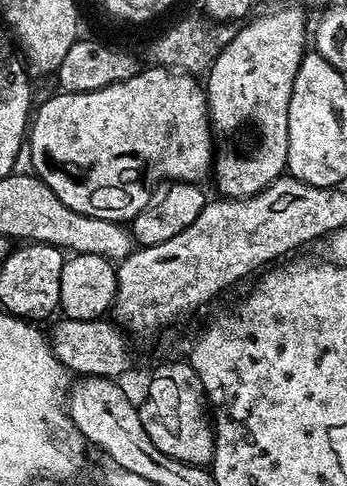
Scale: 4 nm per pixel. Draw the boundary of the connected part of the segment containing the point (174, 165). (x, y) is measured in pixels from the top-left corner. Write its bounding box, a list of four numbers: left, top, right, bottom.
[26,65,214,221]

